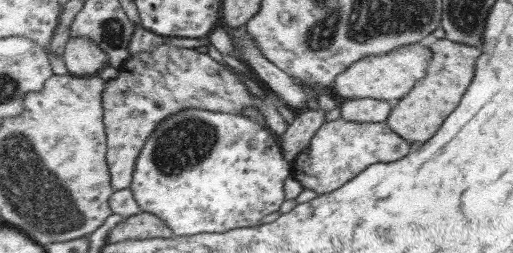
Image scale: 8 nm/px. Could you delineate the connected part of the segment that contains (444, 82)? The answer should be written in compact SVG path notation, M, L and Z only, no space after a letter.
M430 39L428 47L434 51L434 56L429 66L426 78L418 84L403 98L394 103L394 107L387 123L391 129L395 129L400 136L412 142L413 147L427 143L436 136L438 127L444 118L456 108L464 91L472 80L474 62L480 54L480 49L471 47L456 41L442 39Z

